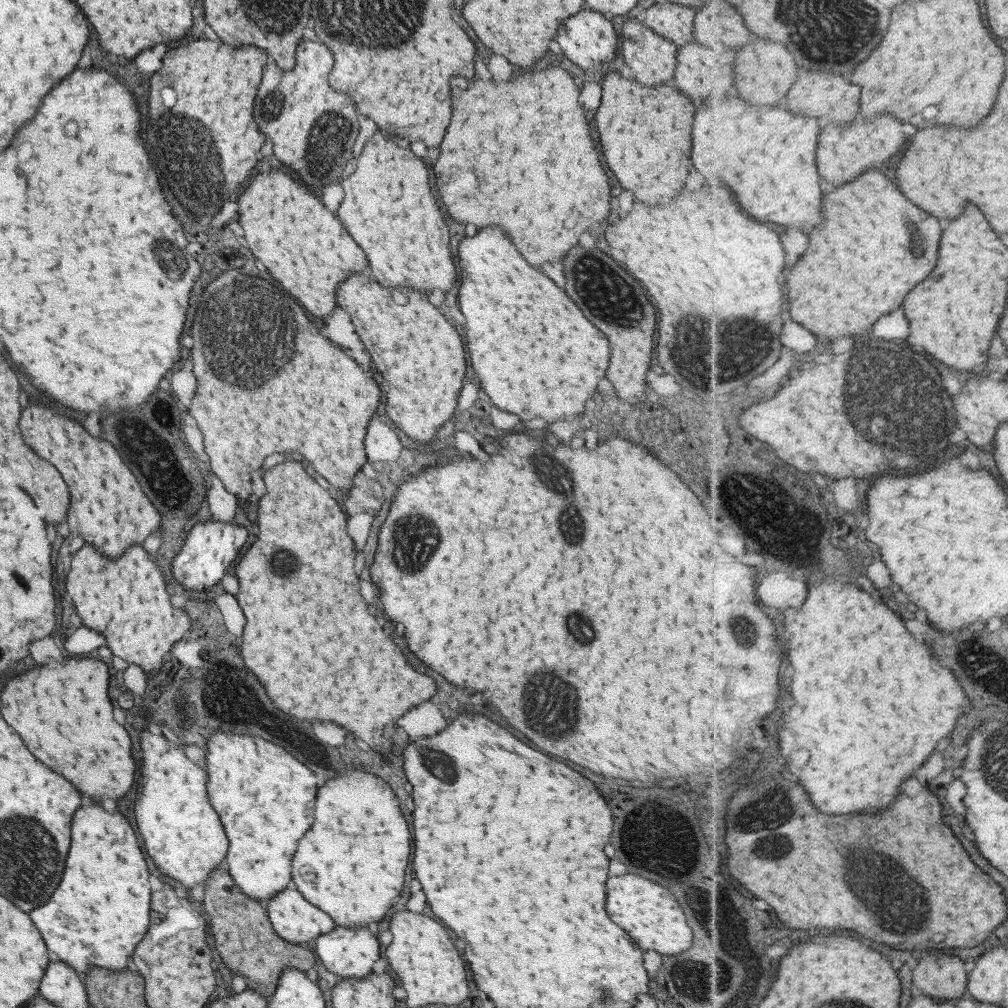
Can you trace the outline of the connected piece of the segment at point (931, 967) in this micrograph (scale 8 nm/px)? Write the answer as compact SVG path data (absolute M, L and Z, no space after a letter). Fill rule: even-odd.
M930 954L916 968L916 984L922 992L943 1000L969 995L969 973L966 961L958 956Z

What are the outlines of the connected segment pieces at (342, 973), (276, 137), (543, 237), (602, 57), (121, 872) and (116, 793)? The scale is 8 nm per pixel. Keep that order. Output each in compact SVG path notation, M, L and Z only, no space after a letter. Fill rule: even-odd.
M334 926L334 929L326 935L316 939L316 954L322 960L324 966L338 978L365 978L368 976L380 959L380 942L374 927L356 927L350 929L342 926Z
M301 40L295 58L296 66L292 70L282 70L271 61L263 68L254 102L254 120L272 140L276 158L296 170L302 182L320 192L344 172L344 156L350 152L360 126L350 96L330 86L329 74L334 64L332 52L324 44Z
M550 66L540 72L528 72L510 82L466 80L462 76L450 80L452 86L452 122L440 144L440 156L434 166L436 190L448 214L456 222L484 226L500 226L530 266L544 262L560 262L576 244L580 234L592 224L608 218L610 184L598 160L598 150L590 138L584 108L578 104L578 88L568 72ZM458 94L464 102L454 102Z
M591 8L590 10L582 10L576 16L568 18L564 22L562 32L558 32L556 40L558 40L560 48L564 50L564 54L580 68L594 68L598 64L613 61L617 57L618 36L614 24L601 12L596 12Z
M86 804L74 814L72 848L62 884L44 906L30 912L30 918L42 934L51 957L71 966L84 981L84 976L93 966L112 972L126 970L128 958L134 954L136 944L150 927L150 892L148 864L130 822L120 812L108 814L102 806Z
M66 658L64 662L50 662L50 666L30 670L18 678L6 682L2 690L2 716L20 734L28 750L48 768L64 776L80 794L94 802L120 800L132 786L136 774L136 760L132 758L132 742L124 726L112 716L112 704L108 698L108 666L90 658ZM82 738L90 738L92 744L82 744Z

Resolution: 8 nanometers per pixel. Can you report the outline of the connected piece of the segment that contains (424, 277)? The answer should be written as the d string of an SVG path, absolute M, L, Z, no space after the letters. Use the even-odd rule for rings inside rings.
M378 132L358 156L358 168L342 182L344 202L338 218L366 252L380 286L406 286L422 292L442 288L448 292L458 278L450 254L448 224L436 206L428 180L420 158Z

